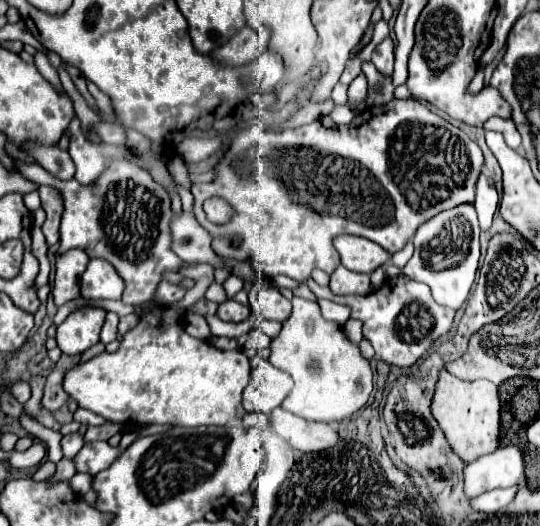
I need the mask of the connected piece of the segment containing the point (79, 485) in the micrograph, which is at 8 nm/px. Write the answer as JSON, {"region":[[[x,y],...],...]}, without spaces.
{"region":[[[75,474],[73,478],[71,478],[71,490],[75,492],[75,494],[85,494],[85,492],[89,492],[91,490],[91,474]]]}

